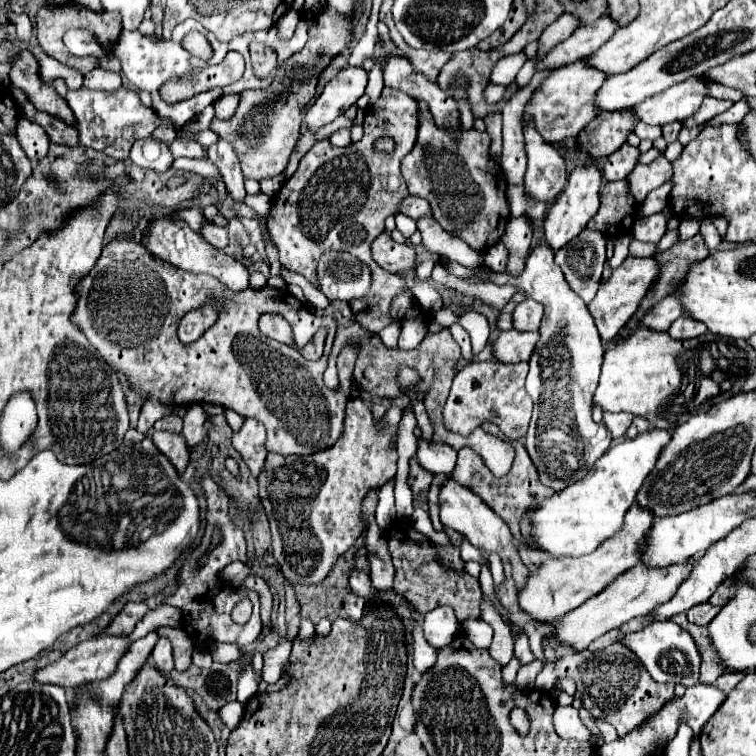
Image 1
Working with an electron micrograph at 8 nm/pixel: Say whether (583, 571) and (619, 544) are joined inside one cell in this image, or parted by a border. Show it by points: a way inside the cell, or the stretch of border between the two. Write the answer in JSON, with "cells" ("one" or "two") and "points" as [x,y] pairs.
{"cells":"one","points":[[592,571]]}

